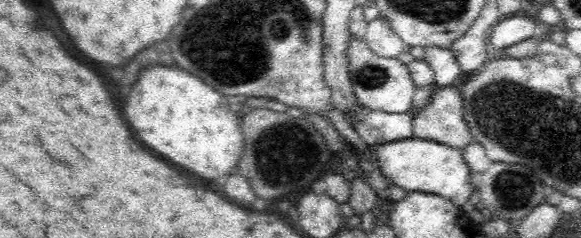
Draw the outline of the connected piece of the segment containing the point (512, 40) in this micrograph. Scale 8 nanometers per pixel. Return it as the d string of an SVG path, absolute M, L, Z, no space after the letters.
M512 16L493 27L490 44L494 50L506 50L511 45L539 36L538 25L532 19Z

